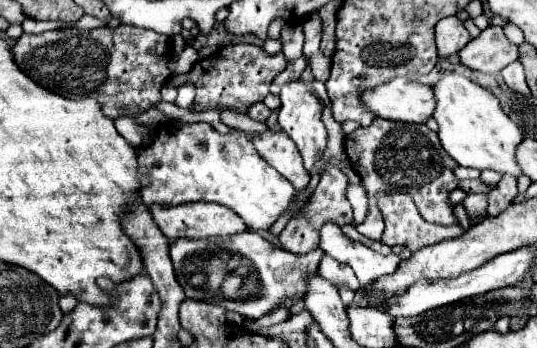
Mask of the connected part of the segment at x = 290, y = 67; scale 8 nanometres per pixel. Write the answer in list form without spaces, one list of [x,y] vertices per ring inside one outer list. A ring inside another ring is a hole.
[[[299,57],[299,59],[289,61],[287,67],[285,67],[285,71],[281,71],[281,73],[273,79],[273,83],[271,83],[271,93],[279,93],[285,83],[299,79],[301,73],[305,71],[305,67],[307,67],[307,59],[305,59],[305,57]]]

